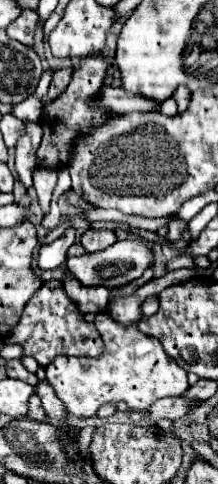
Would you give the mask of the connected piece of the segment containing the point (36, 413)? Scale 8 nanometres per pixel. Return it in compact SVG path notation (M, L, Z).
M37 394L31 396L31 400L29 400L29 414L27 414L27 418L35 420L35 422L47 422L45 410L41 408L41 400L39 400Z

